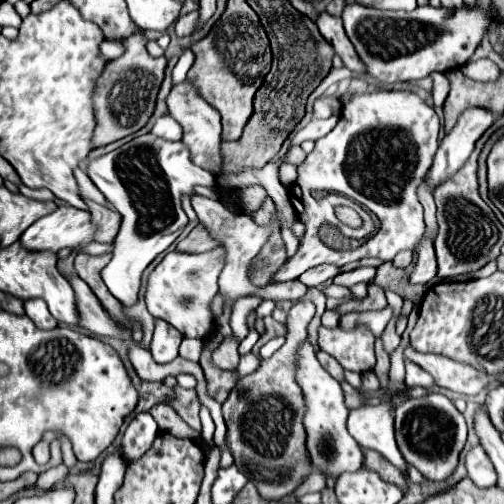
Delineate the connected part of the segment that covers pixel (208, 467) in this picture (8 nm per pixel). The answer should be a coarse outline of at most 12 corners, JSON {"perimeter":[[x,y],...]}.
{"perimeter":[[219,449],[207,455],[201,487],[215,481],[219,467]]}

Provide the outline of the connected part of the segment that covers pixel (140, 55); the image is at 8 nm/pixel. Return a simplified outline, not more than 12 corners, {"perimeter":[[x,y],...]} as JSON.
{"perimeter":[[143,31],[95,85],[93,147],[139,131],[153,115],[165,57]]}

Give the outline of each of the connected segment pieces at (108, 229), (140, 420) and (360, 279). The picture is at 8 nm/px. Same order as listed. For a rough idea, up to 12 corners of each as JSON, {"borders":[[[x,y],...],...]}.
{"borders":[[[83,199],[97,225],[95,241],[113,243],[121,215]],[[137,413],[123,435],[123,457],[139,459],[159,427],[151,413]],[[359,267],[339,273],[333,283],[351,287],[355,283],[371,283],[373,267]]]}

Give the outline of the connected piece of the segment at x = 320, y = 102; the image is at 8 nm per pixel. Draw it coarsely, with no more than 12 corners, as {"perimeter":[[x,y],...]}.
{"perimeter":[[339,97],[317,99],[313,119],[327,119],[341,109]]}

